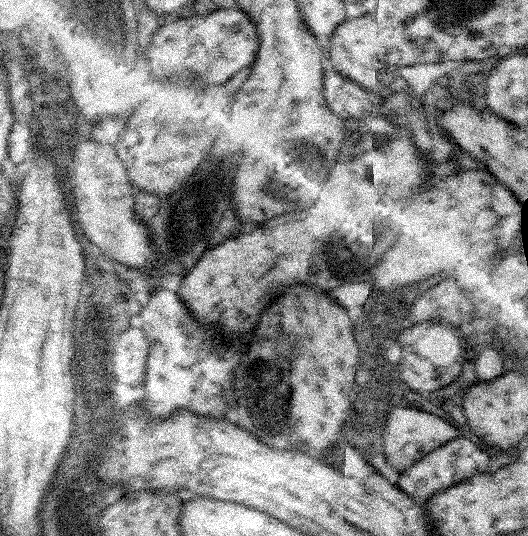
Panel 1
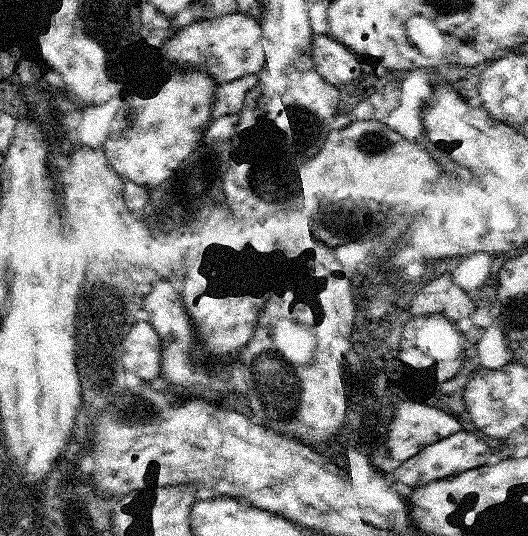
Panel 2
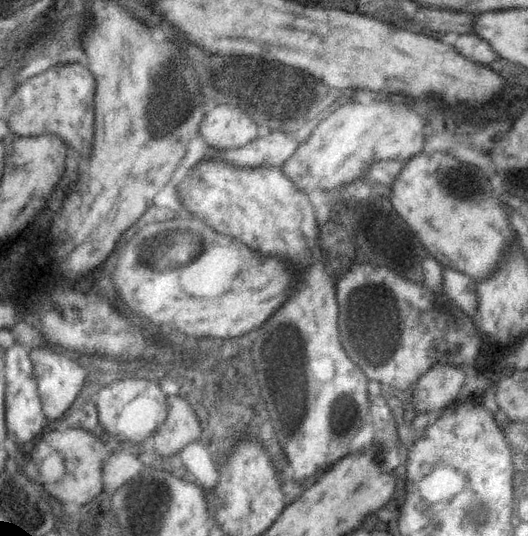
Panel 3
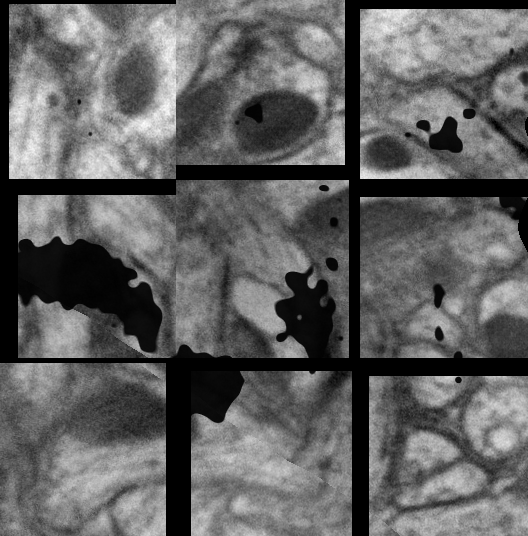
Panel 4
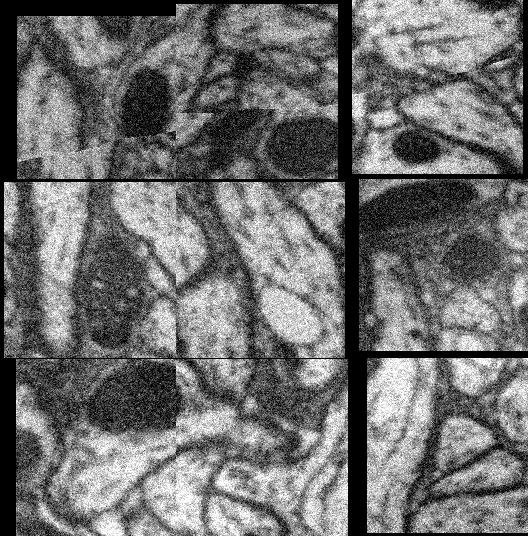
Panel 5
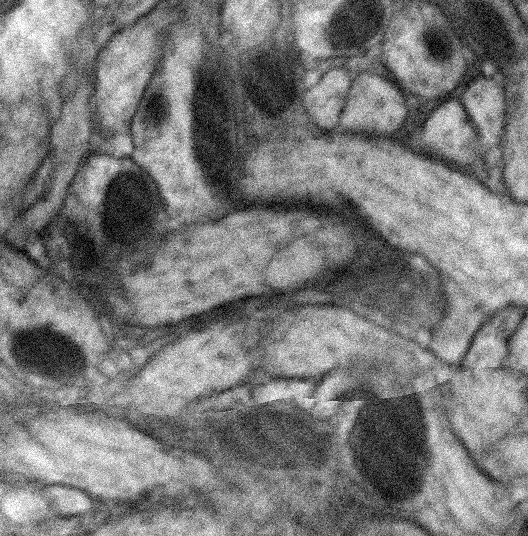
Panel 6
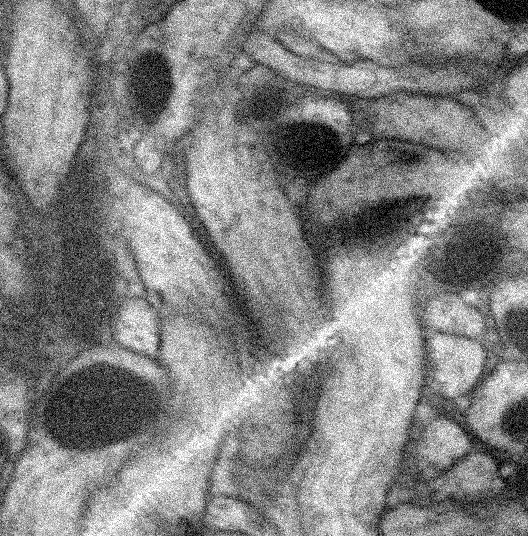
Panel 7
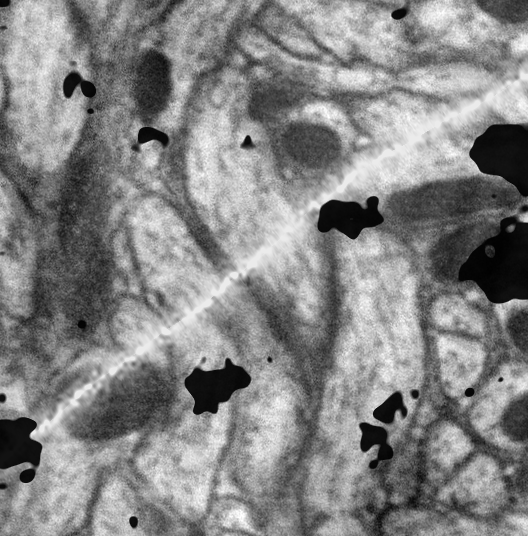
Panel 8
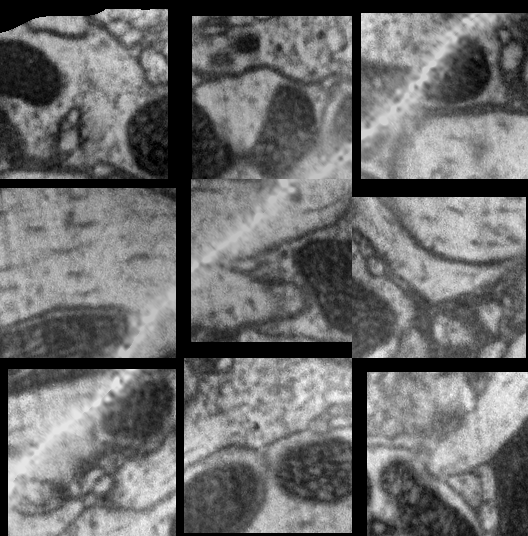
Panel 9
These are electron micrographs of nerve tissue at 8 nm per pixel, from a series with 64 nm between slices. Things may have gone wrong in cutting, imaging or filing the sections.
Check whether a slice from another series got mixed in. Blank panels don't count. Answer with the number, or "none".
9

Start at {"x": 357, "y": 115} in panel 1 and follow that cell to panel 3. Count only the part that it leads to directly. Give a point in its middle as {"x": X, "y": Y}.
{"x": 437, "y": 389}

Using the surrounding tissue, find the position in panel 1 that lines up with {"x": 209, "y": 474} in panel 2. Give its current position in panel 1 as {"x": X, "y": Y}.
{"x": 203, "y": 478}

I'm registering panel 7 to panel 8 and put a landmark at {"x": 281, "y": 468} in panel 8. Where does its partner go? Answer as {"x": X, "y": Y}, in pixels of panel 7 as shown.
{"x": 279, "y": 468}

